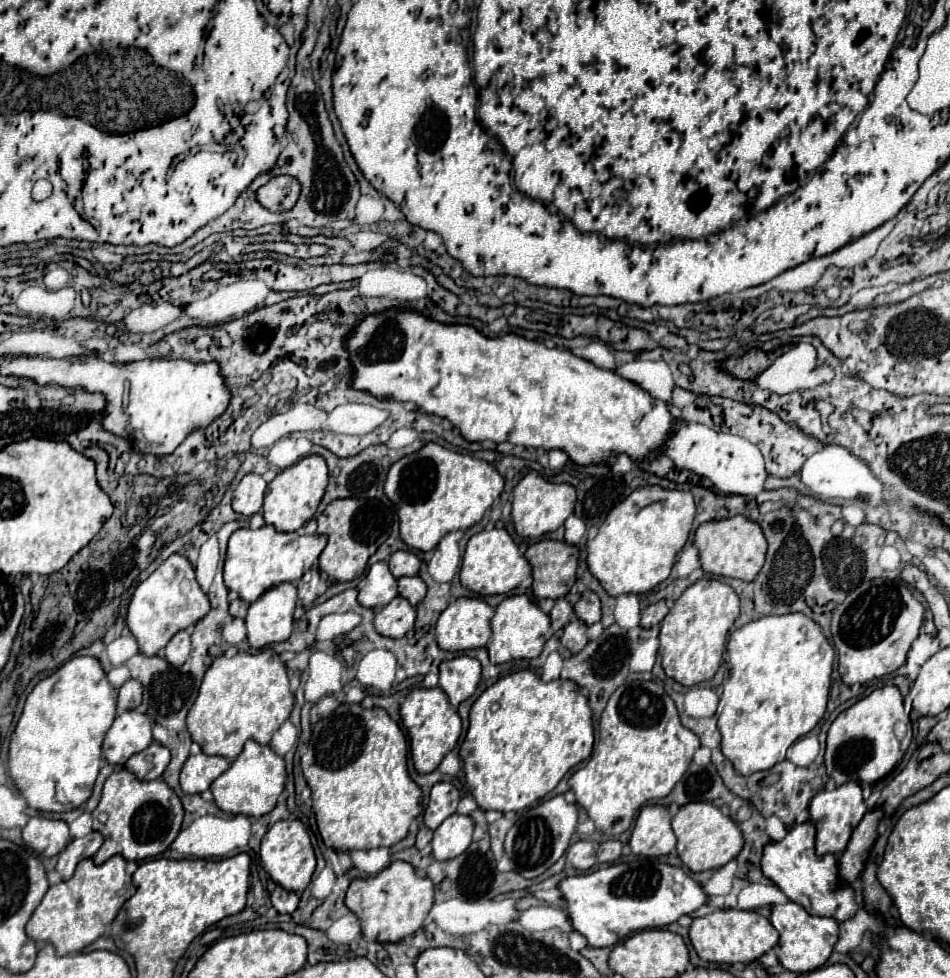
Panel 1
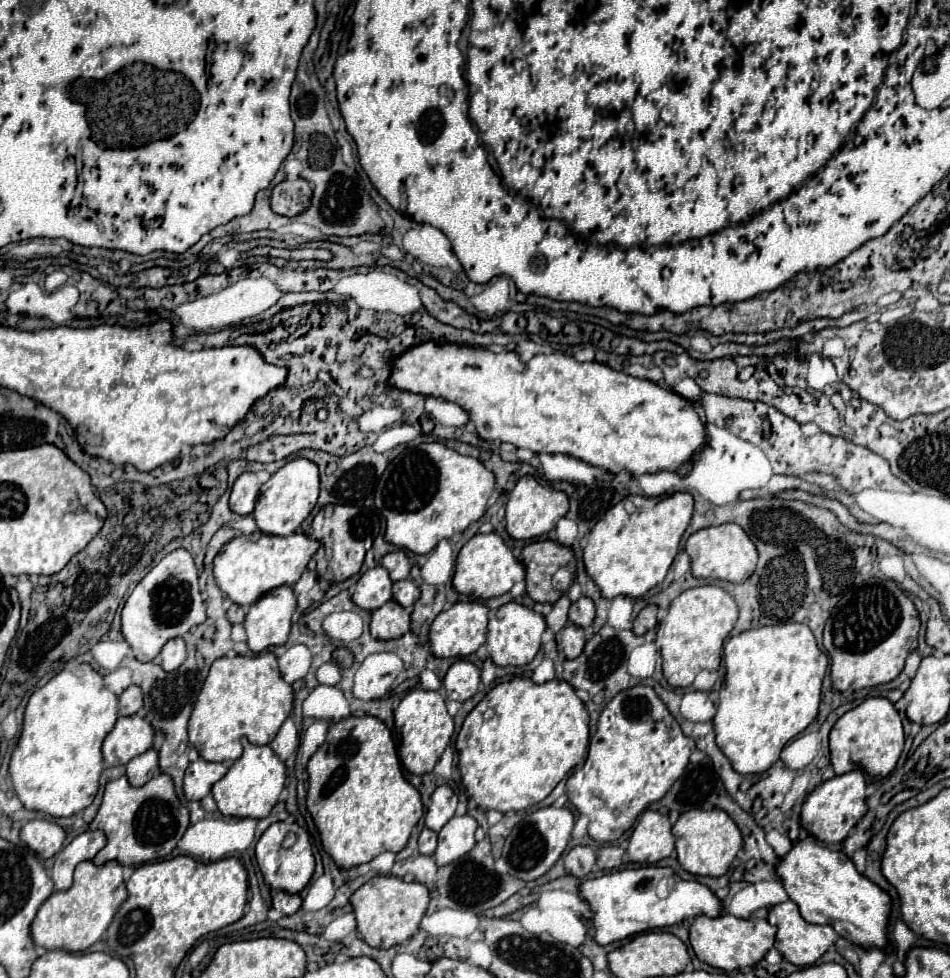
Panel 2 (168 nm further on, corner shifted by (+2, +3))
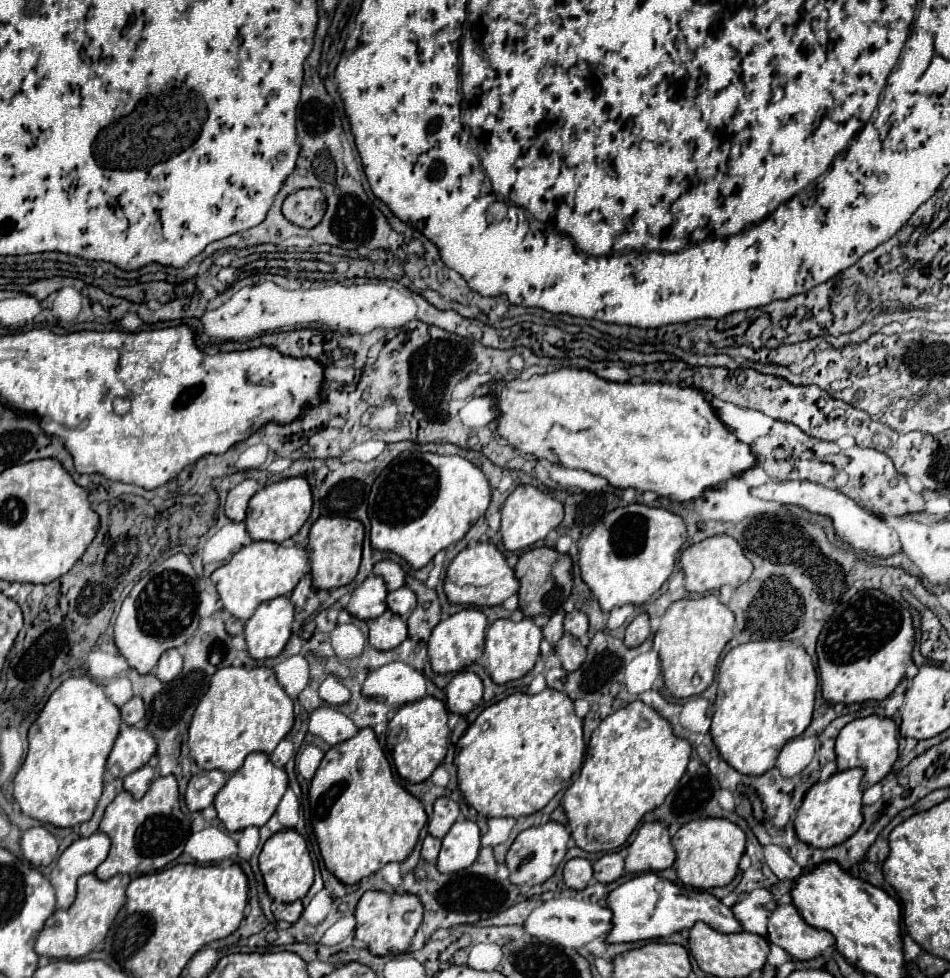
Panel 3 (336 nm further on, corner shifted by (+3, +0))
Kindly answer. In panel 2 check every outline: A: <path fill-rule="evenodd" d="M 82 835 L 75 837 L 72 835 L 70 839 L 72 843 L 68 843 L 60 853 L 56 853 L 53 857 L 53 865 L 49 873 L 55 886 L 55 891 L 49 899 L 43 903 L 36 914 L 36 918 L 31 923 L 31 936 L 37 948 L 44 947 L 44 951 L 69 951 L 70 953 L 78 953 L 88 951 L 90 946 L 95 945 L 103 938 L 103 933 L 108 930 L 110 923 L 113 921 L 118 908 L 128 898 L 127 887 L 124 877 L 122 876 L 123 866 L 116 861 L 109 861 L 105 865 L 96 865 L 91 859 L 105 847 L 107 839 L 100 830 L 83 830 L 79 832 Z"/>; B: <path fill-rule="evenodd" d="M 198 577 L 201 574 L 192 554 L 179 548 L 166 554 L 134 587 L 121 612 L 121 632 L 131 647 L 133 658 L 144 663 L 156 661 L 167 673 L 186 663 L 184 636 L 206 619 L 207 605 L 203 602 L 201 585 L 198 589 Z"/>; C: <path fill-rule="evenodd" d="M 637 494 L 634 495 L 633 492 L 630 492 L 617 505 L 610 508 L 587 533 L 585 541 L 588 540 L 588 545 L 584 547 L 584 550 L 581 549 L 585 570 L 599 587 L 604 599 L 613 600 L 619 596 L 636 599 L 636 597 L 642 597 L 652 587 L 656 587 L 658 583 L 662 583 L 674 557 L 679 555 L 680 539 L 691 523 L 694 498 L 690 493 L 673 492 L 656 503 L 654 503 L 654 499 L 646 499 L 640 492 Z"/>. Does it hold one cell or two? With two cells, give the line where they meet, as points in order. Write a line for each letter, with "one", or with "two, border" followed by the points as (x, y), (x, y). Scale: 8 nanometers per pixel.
A: two, border (90, 861), (84, 860), (74, 868), (72, 883), (67, 889), (55, 890)
B: two, border (183, 638), (170, 638), (159, 650), (155, 658), (156, 660)
C: one

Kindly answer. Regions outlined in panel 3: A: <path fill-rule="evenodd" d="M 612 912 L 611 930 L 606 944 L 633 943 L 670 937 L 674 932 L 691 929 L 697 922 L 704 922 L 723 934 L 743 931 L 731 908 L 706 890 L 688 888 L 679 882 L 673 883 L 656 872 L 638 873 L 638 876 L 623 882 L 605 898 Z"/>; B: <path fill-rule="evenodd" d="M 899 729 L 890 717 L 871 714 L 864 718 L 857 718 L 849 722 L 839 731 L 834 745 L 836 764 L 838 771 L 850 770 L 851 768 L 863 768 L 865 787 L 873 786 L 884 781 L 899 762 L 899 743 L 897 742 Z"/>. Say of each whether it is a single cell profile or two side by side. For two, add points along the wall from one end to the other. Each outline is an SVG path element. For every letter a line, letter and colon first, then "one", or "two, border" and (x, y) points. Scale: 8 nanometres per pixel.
A: one
B: one

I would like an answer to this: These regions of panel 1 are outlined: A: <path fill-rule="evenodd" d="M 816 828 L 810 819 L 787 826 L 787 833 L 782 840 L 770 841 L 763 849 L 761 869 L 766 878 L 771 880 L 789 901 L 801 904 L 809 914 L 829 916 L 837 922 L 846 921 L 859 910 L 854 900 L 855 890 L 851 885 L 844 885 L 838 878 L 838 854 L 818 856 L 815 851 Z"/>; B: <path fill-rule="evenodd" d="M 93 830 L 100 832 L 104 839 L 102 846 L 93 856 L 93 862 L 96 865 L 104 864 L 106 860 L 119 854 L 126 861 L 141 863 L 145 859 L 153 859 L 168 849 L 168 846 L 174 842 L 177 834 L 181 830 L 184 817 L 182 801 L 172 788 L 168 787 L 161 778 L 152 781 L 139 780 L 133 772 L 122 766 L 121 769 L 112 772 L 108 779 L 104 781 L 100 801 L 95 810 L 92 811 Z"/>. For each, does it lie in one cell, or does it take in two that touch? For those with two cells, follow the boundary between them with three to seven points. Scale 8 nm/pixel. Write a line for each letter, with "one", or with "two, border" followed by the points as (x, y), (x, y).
A: one
B: one

